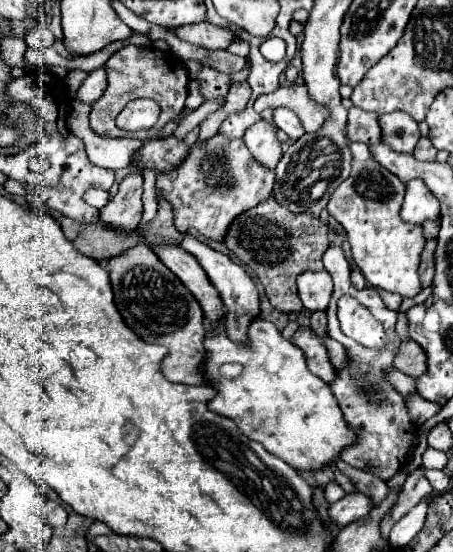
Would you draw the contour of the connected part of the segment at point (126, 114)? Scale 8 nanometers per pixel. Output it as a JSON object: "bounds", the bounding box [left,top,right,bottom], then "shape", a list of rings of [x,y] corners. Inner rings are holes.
{"bounds":[118,99,158,131],"shape":[[[134,99],[130,101],[124,111],[118,115],[118,127],[126,131],[140,131],[140,129],[150,129],[154,121],[158,121],[158,103],[150,99]]]}

